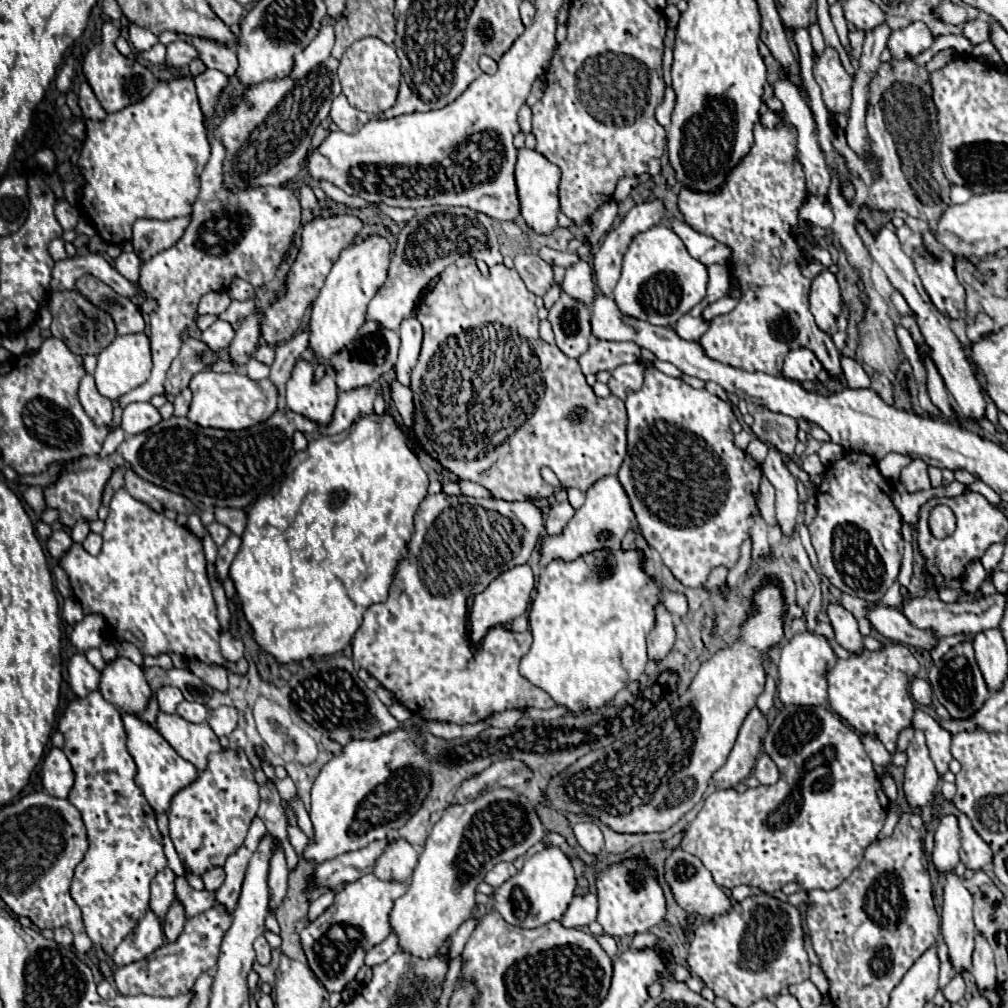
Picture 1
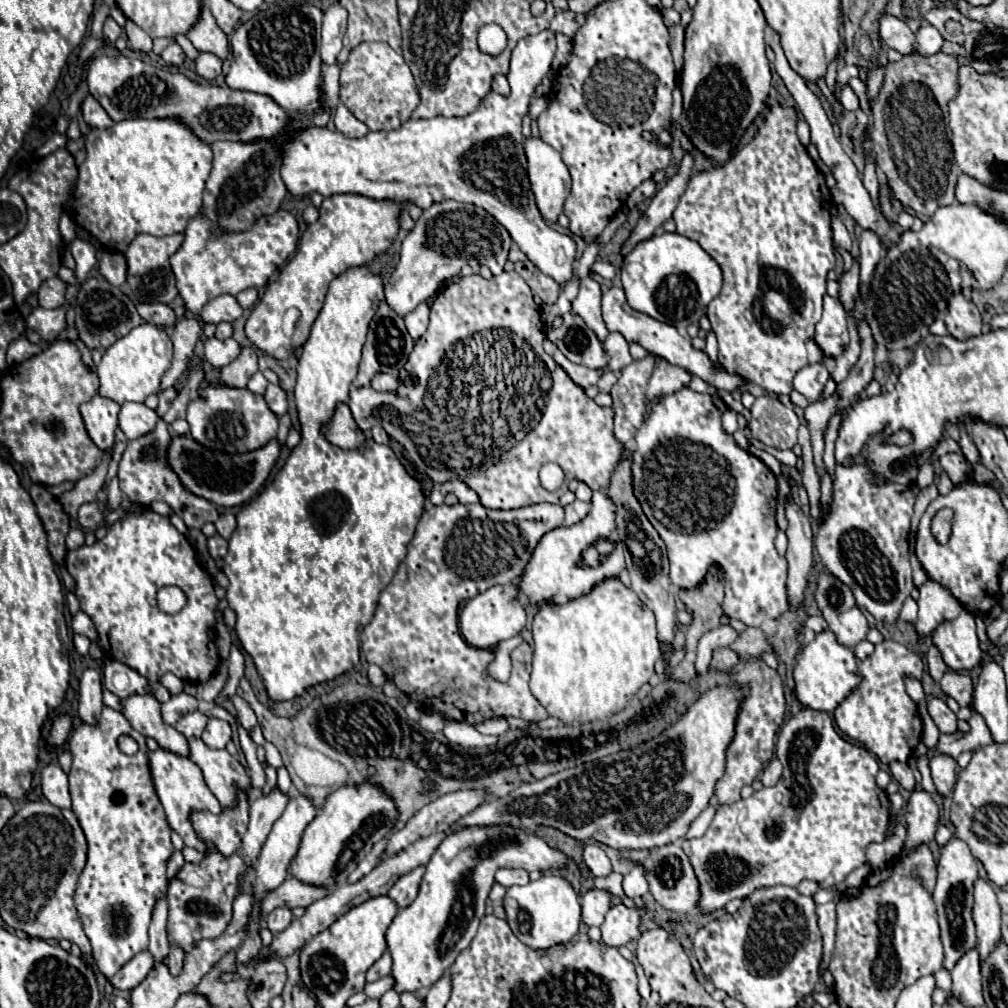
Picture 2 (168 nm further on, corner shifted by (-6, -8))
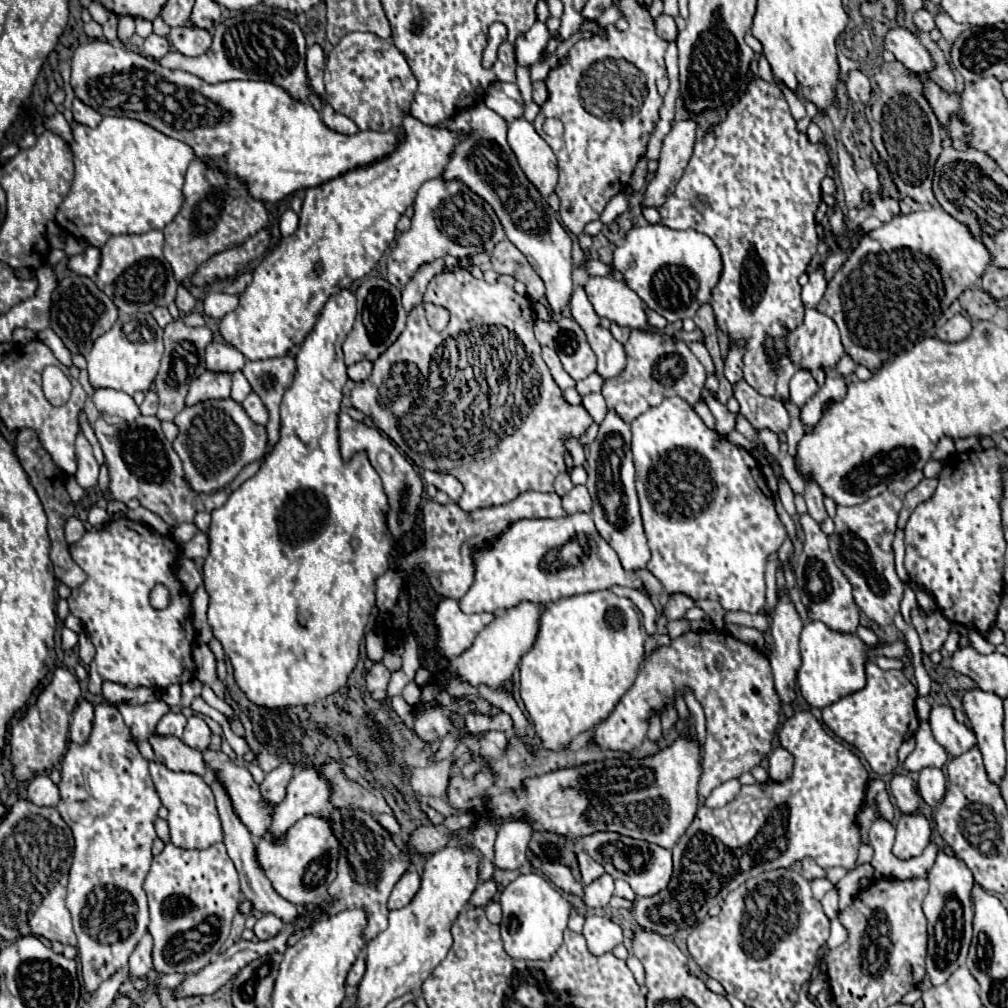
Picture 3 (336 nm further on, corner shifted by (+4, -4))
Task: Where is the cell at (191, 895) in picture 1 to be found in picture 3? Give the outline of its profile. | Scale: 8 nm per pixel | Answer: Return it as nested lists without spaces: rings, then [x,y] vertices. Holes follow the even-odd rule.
[[[218,842],[206,850],[182,850],[166,844],[164,852],[152,860],[144,890],[150,906],[148,930],[154,938],[154,970],[160,974],[202,970],[228,938],[242,898],[238,872],[226,854],[226,846]],[[202,922],[210,924],[210,930],[196,930]]]

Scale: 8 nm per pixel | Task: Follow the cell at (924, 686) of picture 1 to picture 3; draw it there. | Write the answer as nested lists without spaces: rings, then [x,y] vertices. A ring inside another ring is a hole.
[[[934,704],[930,710],[930,726],[934,738],[950,752],[950,756],[960,756],[976,744],[974,732],[954,718],[950,706]]]

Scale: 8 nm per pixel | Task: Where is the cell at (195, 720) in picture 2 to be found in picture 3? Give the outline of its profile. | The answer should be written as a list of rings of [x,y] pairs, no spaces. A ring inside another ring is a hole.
[[[170,712],[170,714],[162,716],[162,720],[156,726],[156,732],[162,736],[178,736],[180,738],[184,732],[184,726],[186,726],[186,716],[182,712],[178,712],[178,714]]]

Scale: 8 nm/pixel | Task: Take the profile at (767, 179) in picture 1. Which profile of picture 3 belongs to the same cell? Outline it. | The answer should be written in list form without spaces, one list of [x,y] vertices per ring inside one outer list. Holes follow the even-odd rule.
[[[756,80],[750,82],[746,94],[736,102],[726,122],[714,126],[694,146],[694,154],[676,184],[676,190],[658,208],[662,224],[674,230],[696,230],[712,238],[722,254],[722,274],[712,290],[710,306],[714,310],[718,330],[730,340],[744,340],[744,380],[762,396],[774,396],[774,384],[778,366],[772,362],[772,354],[764,348],[766,338],[774,340],[776,362],[782,356],[790,358],[786,336],[802,324],[804,308],[800,298],[798,278],[812,262],[818,236],[814,214],[822,202],[820,182],[830,166],[830,156],[822,144],[810,144],[806,134],[796,130],[796,120],[790,114],[788,102],[778,86]]]

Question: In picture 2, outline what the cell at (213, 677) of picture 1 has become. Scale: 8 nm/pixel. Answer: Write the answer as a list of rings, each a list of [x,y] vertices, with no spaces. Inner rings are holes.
[[[236,694],[232,698],[232,703],[236,706],[236,710],[238,710],[238,716],[240,716],[242,726],[244,726],[246,730],[254,728],[254,726],[256,726],[256,714],[254,714],[252,708],[248,706],[248,702],[242,700],[242,698]]]

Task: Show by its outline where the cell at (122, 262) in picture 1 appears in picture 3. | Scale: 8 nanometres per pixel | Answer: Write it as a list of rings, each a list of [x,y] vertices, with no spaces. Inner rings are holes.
[[[88,246],[82,254],[78,256],[70,256],[68,260],[68,268],[74,270],[76,274],[94,278],[98,272],[98,264],[100,264],[100,250],[94,246]]]

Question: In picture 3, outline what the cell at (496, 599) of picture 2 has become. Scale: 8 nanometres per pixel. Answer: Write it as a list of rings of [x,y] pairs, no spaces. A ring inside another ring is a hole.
[[[442,600],[434,612],[438,626],[436,648],[442,658],[454,658],[474,644],[478,632],[494,622],[494,614],[464,614],[458,600]]]

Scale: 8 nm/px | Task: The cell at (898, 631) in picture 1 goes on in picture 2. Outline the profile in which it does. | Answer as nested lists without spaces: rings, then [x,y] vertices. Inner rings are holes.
[[[962,610],[956,620],[940,624],[932,642],[940,648],[946,666],[956,672],[970,672],[984,660],[984,652],[976,636],[974,614],[968,610]]]

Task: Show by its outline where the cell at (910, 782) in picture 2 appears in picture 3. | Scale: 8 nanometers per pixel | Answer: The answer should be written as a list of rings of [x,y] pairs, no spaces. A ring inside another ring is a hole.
[[[894,774],[890,782],[890,790],[892,790],[892,796],[896,798],[896,806],[900,808],[900,812],[904,814],[918,812],[920,798],[916,792],[916,782],[912,780],[910,774]]]

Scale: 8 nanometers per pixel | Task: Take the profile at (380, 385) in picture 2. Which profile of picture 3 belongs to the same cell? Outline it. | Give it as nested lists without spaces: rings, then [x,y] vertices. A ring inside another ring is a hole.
[[[360,360],[360,362],[356,362],[354,366],[348,368],[348,376],[350,376],[354,382],[366,380],[366,378],[370,376],[370,372],[372,372],[372,364],[370,364],[368,360]]]

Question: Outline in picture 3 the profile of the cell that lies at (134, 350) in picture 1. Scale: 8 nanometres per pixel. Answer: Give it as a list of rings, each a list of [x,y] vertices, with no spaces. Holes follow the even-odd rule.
[[[120,314],[116,324],[94,342],[88,354],[88,374],[92,388],[122,390],[130,396],[134,396],[134,392],[138,390],[148,392],[154,382],[154,376],[158,374],[162,350],[162,328],[156,324],[152,314]]]

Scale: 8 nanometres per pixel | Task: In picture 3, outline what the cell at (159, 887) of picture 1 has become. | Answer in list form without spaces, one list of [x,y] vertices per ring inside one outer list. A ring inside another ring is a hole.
[[[146,932],[146,936],[138,942],[136,950],[132,952],[130,956],[130,974],[134,978],[142,978],[146,976],[150,970],[152,970],[152,960],[150,960],[150,948],[152,948],[152,940],[150,940],[150,934]]]

